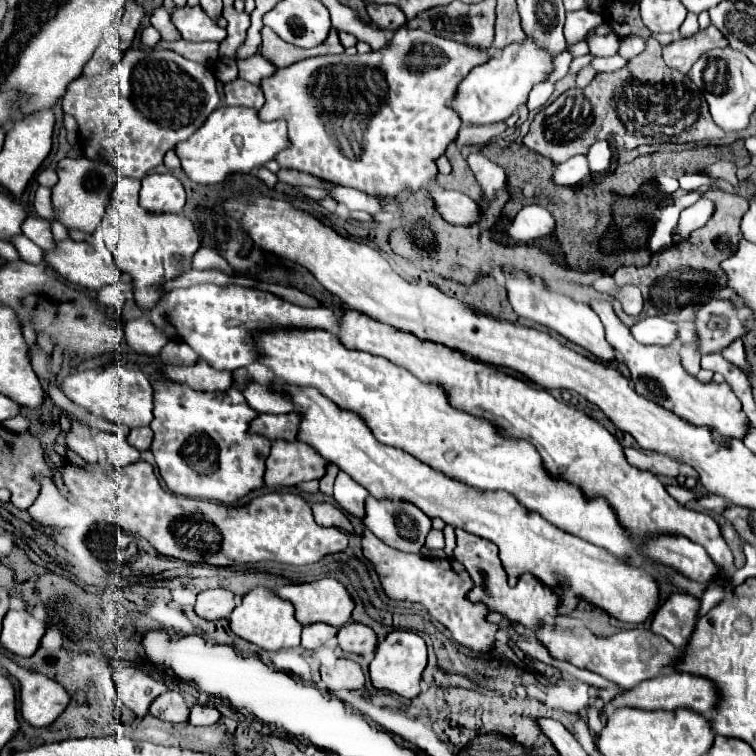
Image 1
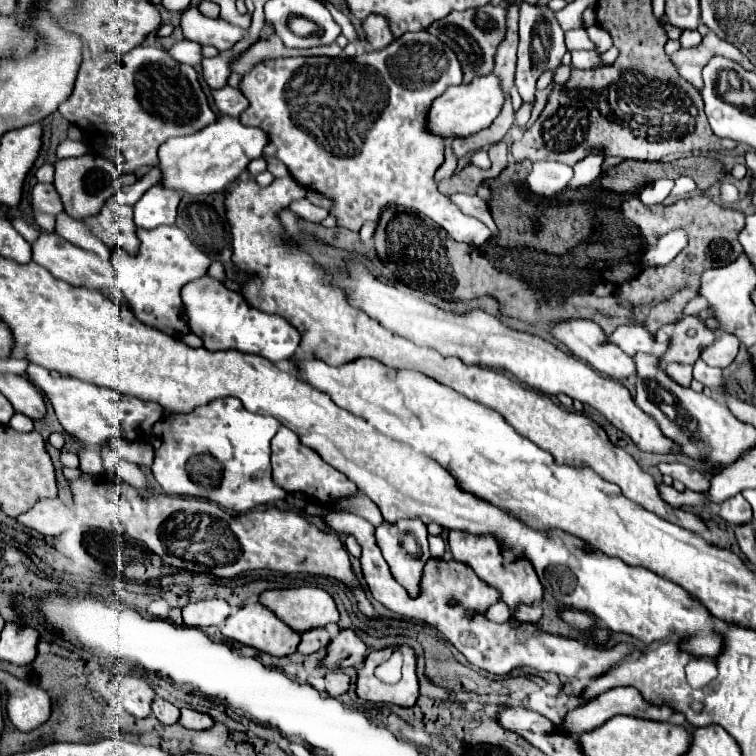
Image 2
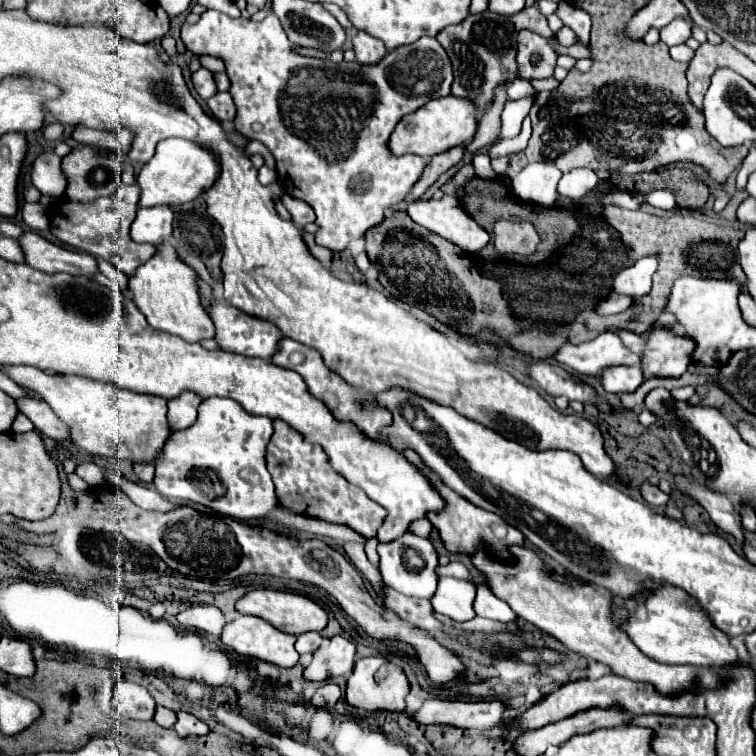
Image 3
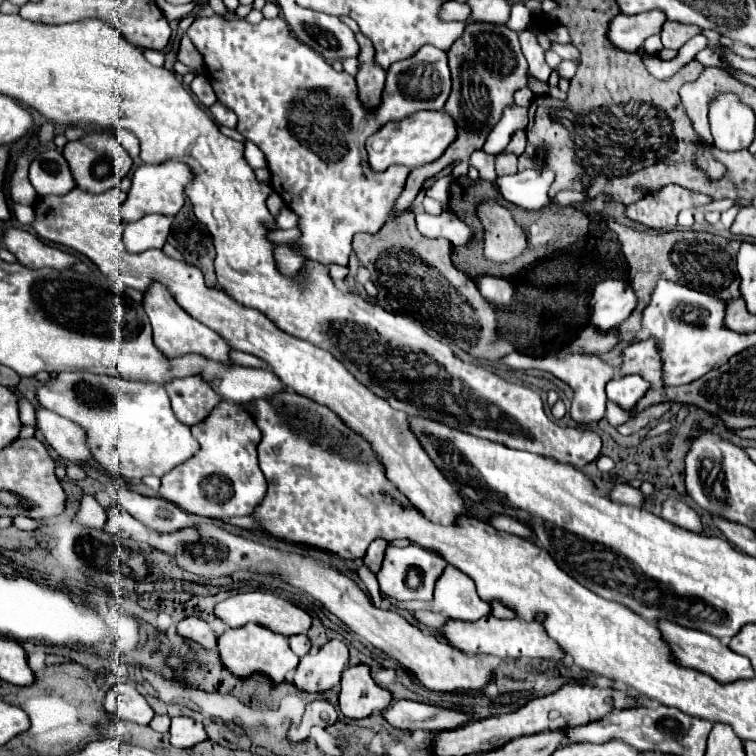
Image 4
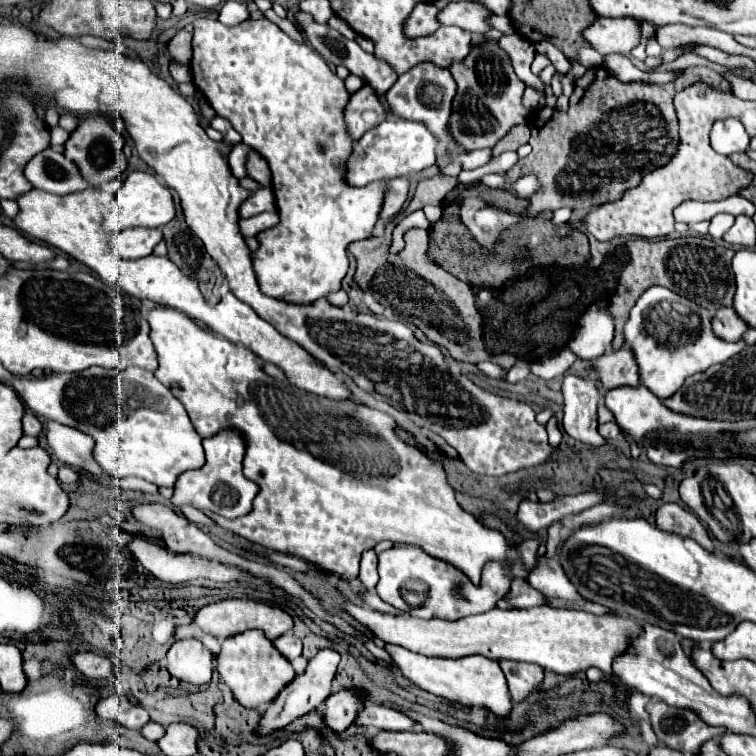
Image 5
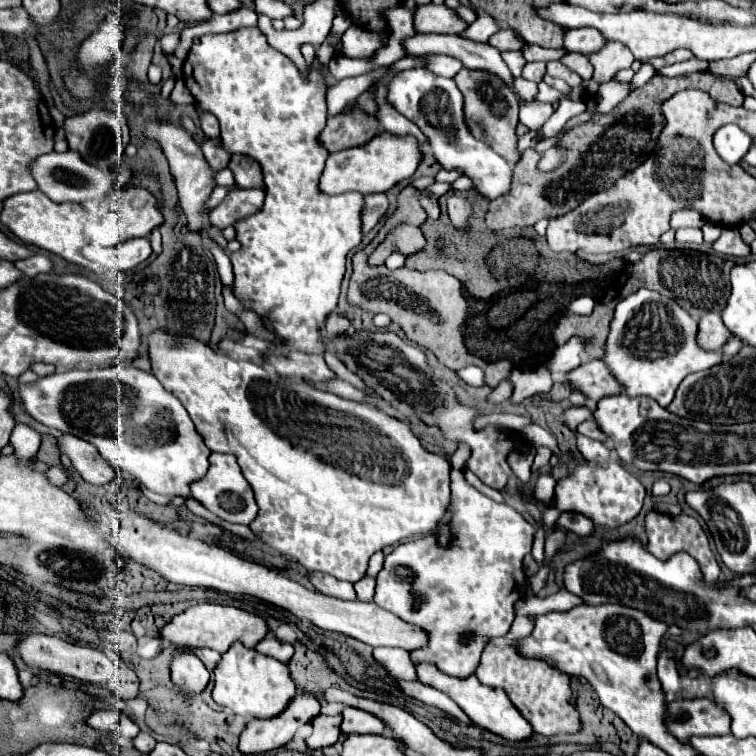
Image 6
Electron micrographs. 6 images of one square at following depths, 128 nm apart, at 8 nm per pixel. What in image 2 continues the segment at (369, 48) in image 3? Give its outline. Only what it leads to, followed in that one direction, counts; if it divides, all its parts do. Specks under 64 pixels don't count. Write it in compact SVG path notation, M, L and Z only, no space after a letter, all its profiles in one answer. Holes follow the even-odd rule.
M368 16L364 20L364 32L366 32L366 38L368 42L372 44L372 50L380 50L380 48L386 48L394 36L392 36L392 30L388 30L388 20L384 20L384 16Z

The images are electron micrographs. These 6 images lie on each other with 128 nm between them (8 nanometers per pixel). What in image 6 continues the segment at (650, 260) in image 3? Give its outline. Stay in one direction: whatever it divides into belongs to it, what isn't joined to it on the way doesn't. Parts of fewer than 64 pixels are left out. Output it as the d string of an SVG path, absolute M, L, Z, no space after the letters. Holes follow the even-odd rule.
M574 336L574 338L570 338L566 344L562 344L562 346L554 352L552 360L548 362L550 372L552 372L554 376L562 372L562 376L564 376L564 374L568 374L570 370L574 370L576 366L580 366L582 362L586 362L586 360L588 360L588 354L586 354L586 350L584 350L584 344L586 344L586 342L588 342L586 338Z

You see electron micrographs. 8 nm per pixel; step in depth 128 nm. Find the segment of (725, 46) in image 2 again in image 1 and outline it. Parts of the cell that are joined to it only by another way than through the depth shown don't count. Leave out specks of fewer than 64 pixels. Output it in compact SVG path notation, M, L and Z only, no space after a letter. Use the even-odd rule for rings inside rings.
M710 24L706 30L698 30L690 38L678 38L672 44L664 46L664 62L670 68L688 74L692 64L704 52L712 48L724 48L724 46L728 46L728 40L724 40L724 34Z

